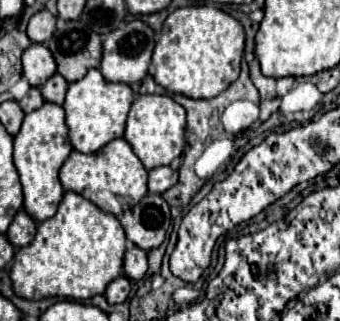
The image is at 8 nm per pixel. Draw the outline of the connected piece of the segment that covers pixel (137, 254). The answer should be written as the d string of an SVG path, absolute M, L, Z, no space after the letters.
M127 243L125 259L123 259L123 275L131 281L139 281L147 273L147 253L141 251L137 245Z

